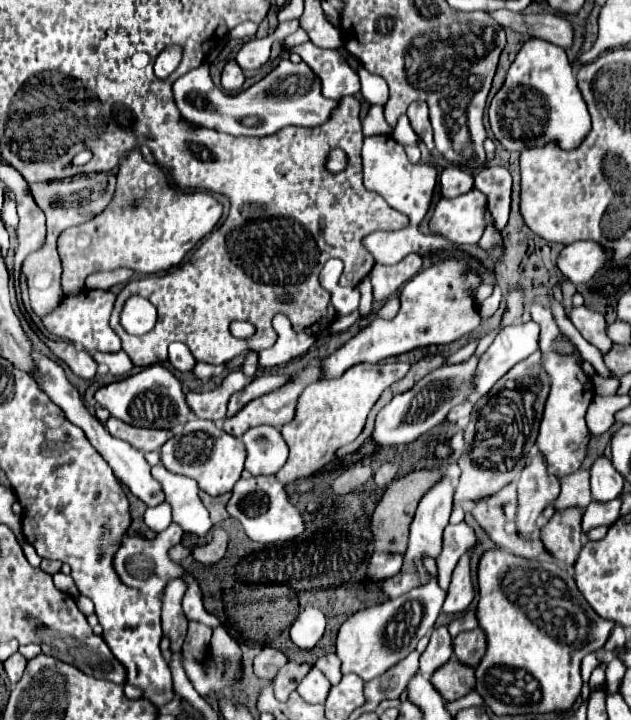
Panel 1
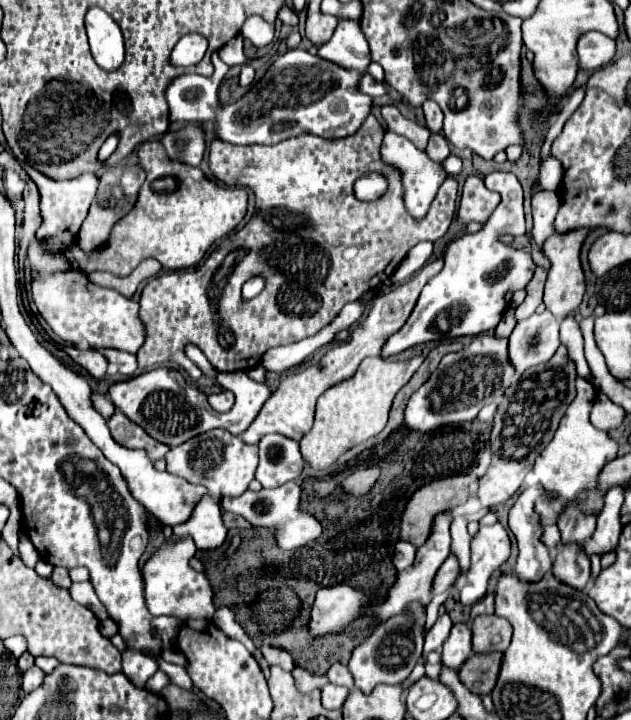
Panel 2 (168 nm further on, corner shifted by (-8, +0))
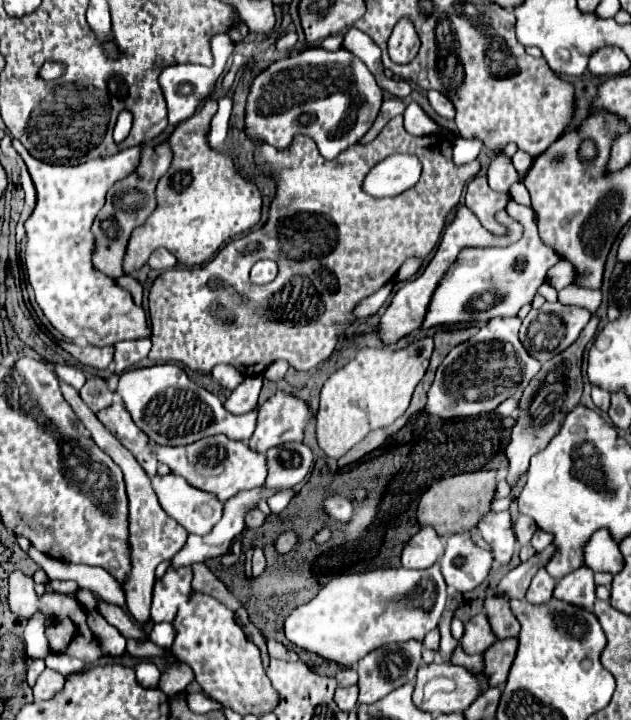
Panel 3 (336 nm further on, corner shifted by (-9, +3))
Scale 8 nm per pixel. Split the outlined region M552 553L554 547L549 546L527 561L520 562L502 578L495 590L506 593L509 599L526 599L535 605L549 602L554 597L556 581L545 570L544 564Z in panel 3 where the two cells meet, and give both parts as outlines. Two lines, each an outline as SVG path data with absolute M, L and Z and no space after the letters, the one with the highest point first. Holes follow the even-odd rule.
M549 546L527 561L520 562L514 570L512 569L502 578L495 590L506 593L509 599L526 599L532 578L540 568L544 568L544 564L549 561L552 553L554 553L554 547Z
M540 568L532 578L529 590L526 593L527 602L535 605L545 604L554 597L556 581L544 568Z

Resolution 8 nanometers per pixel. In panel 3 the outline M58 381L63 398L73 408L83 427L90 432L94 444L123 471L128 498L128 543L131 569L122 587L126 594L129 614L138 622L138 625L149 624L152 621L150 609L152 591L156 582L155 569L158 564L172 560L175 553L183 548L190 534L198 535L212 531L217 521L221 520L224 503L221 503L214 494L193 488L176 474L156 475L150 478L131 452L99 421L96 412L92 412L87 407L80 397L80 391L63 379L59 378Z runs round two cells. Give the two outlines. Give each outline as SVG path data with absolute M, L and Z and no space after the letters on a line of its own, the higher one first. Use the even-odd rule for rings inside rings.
M59 378L58 381L63 398L73 408L80 422L83 423L83 427L90 432L94 444L123 471L128 498L128 543L131 569L129 575L125 577L122 587L126 594L126 605L129 614L138 622L138 625L149 624L152 621L150 609L152 591L156 582L155 569L158 567L158 564L172 560L175 553L180 552L186 543L187 537L189 537L189 533L174 518L171 518L171 516L163 511L159 504L159 499L153 490L150 476L137 463L131 452L99 421L96 412L92 412L87 407L80 397L80 391L64 382L63 379Z
M172 473L166 476L156 475L150 479L163 511L185 528L189 535L208 533L212 531L217 521L221 520L224 503L221 503L214 494L193 488L186 483L185 479Z

